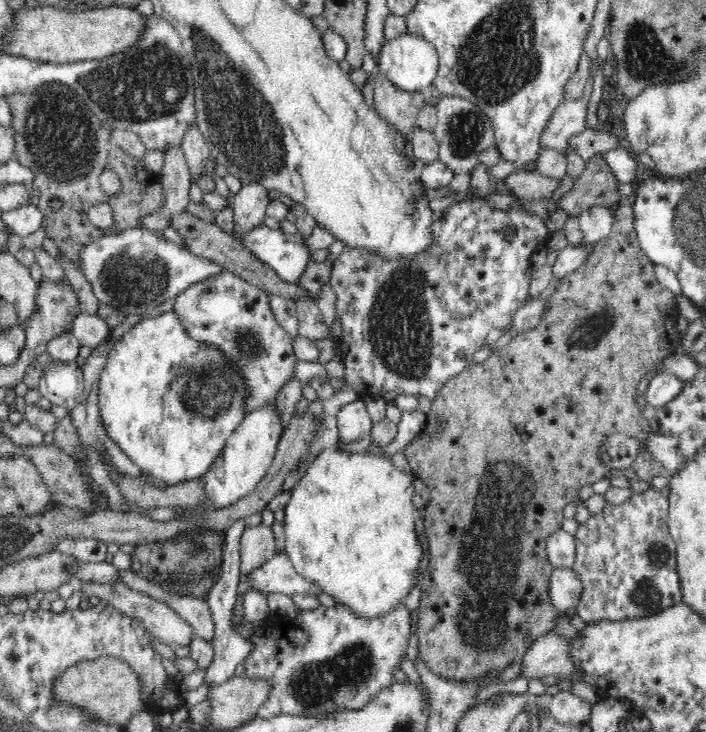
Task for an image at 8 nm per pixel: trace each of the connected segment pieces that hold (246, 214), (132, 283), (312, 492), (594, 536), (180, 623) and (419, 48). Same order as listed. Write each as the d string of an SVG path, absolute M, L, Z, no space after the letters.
M258 182L242 184L241 189L231 200L238 229L249 229L264 222L266 206L270 199L268 190Z
M144 226L126 228L116 235L100 236L82 248L79 258L78 267L92 285L99 303L104 302L126 315L143 318L168 307L177 294L192 284L224 272L222 266L158 238L153 230Z
M324 447L318 451L314 460L310 463L308 469L295 484L290 500L285 506L286 517L284 518L283 529L285 531L285 551L295 571L304 578L313 581L324 594L329 594L336 599L337 604L350 606L358 615L362 617L373 617L374 615L383 615L389 611L396 603L404 602L404 598L410 594L410 590L418 585L422 576L422 569L425 567L423 562L425 552L420 535L416 533L416 524L414 523L414 505L412 505L412 496L414 488L412 482L415 477L408 475L398 469L391 461L390 457L377 456L369 452L344 452L337 448Z
M648 489L642 493L633 493L631 498L626 501L626 504L611 504L607 503L602 512L594 514L584 522L579 524L576 532L573 534L575 538L575 561L572 569L578 571L579 578L583 581L583 592L580 600L577 604L577 615L582 618L586 623L591 621L603 621L603 620L632 620L632 618L646 618L648 615L658 614L660 611L674 606L674 604L681 601L683 597L682 582L680 582L679 571L677 567L676 558L676 543L672 538L668 528L668 514L669 514L669 502L668 498L662 494L661 491L656 489Z
M94 579L93 581L80 582L80 585L80 595L88 596L89 598L98 596L101 601L108 601L112 608L144 625L146 631L153 637L159 638L162 643L172 647L177 644L178 646L188 646L189 640L194 636L190 623L181 618L170 606L160 600L156 600L156 598L144 595L142 592L130 589L122 581L96 581Z
M406 33L403 36L388 40L380 49L375 73L383 73L400 90L418 93L431 88L439 67L439 54L436 47L419 35Z

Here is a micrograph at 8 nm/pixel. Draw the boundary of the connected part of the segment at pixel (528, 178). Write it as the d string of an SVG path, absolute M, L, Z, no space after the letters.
M540 171L520 172L508 175L504 180L508 192L523 200L544 200L551 198L558 188L558 179L544 176Z

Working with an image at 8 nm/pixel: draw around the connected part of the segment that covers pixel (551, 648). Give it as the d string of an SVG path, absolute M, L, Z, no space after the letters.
M554 630L538 638L520 660L521 675L529 680L555 676L571 680L575 666L569 653L571 639L558 635Z

